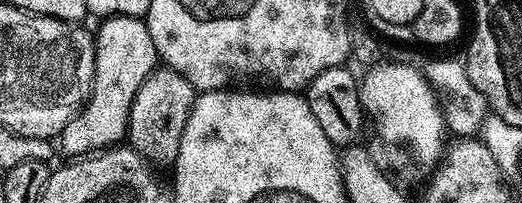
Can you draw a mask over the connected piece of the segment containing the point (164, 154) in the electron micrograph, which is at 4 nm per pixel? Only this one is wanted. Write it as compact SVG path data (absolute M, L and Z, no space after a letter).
M167 66L157 67L156 71L148 75L146 82L142 82L138 94L134 94L128 119L127 143L149 165L157 169L171 169L178 158L184 123L192 112L192 103L196 101L197 95L197 89L190 82L186 82L182 74Z

